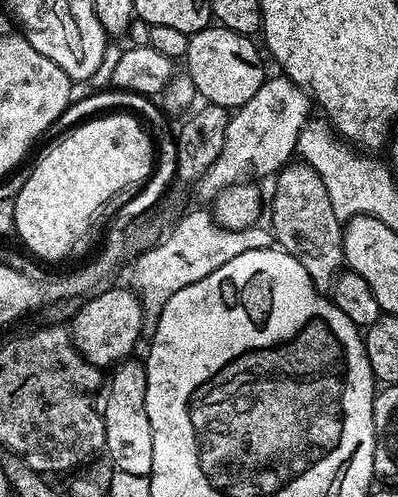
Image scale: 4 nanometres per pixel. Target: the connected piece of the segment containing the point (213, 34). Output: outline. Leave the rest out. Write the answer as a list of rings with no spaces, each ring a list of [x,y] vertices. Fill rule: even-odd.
[[[210,24],[207,29],[200,30],[199,32],[195,32],[194,34],[189,35],[189,47],[187,48],[187,52],[185,53],[185,57],[183,59],[183,65],[186,66],[186,68],[184,69],[187,71],[187,75],[189,76],[190,80],[194,82],[196,93],[200,95],[201,98],[205,97],[204,101],[208,103],[208,105],[236,108],[242,106],[243,104],[247,104],[247,100],[251,100],[251,96],[255,96],[255,92],[259,92],[259,88],[262,84],[265,83],[267,71],[265,71],[264,64],[261,63],[262,51],[259,49],[259,46],[259,51],[257,51],[257,46],[255,43],[253,43],[253,41],[254,39],[250,37],[250,35],[240,34],[239,32],[235,32],[234,30],[228,30],[226,26],[222,26],[220,24]]]

